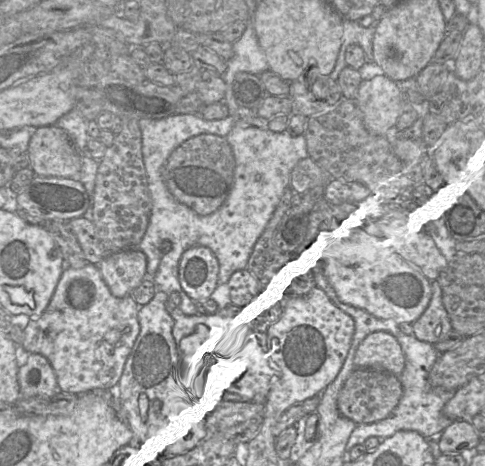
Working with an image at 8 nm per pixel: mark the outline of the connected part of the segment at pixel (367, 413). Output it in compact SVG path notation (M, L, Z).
M355 368L344 382L337 399L339 413L356 424L370 424L388 417L397 407L403 394L398 376L368 368Z

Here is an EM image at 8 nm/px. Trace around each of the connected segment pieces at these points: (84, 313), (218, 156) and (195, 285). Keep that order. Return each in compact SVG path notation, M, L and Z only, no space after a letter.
M88 263L86 266L78 269L65 267L47 309L41 316L32 318L27 327L24 329L24 341L22 347L30 354L40 354L44 356L50 362L57 376L59 388L63 392L82 396L94 390L109 390L118 385L122 377L126 361L132 352L136 339L140 334L140 323L138 320L140 307L142 306L137 304L132 295L122 298L115 297L104 282L98 265Z
M200 134L177 147L162 167L162 179L170 194L201 217L213 215L228 200L234 186L235 159L225 137Z
M203 246L185 251L179 264L179 280L184 292L196 303L210 299L219 285L219 262L213 252Z

